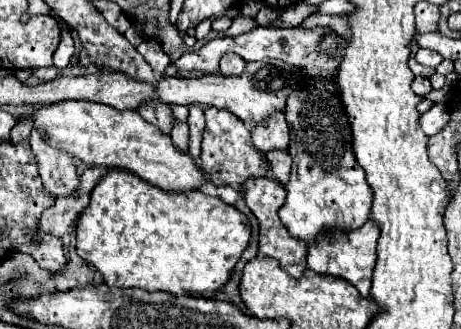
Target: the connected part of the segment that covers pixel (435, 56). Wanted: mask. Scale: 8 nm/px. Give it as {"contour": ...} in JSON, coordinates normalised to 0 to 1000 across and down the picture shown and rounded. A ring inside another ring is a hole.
{"contour":[[[911,146],[911,152],[902,158],[902,182],[907,182],[911,195],[920,195],[920,201],[946,207],[946,201],[959,188],[959,170],[954,170],[950,158],[937,158],[937,152],[920,152],[920,146]]]}

